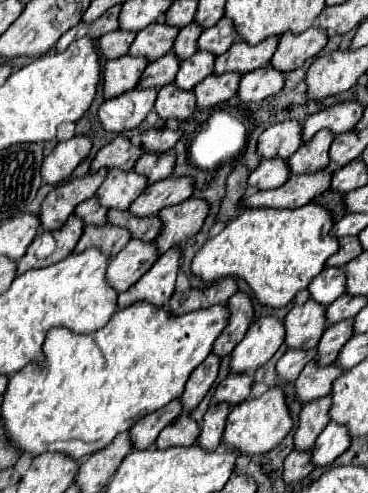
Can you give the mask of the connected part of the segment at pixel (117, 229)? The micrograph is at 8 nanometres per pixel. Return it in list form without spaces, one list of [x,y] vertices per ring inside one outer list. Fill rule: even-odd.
[[[105,224],[105,226],[85,226],[85,232],[79,240],[79,244],[75,246],[75,252],[83,252],[85,248],[97,246],[101,248],[105,254],[115,256],[117,252],[123,250],[123,246],[131,240],[131,232],[127,228],[121,226],[113,226],[113,224]]]

